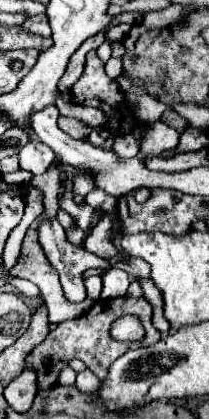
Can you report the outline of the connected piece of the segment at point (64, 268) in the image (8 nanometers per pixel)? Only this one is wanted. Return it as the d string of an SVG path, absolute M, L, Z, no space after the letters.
M43 214L39 218L43 219L39 225L39 243L43 245L45 257L57 269L65 297L73 303L81 303L87 297L83 271L91 267L107 267L109 263L81 247L71 245L57 219L47 219Z

